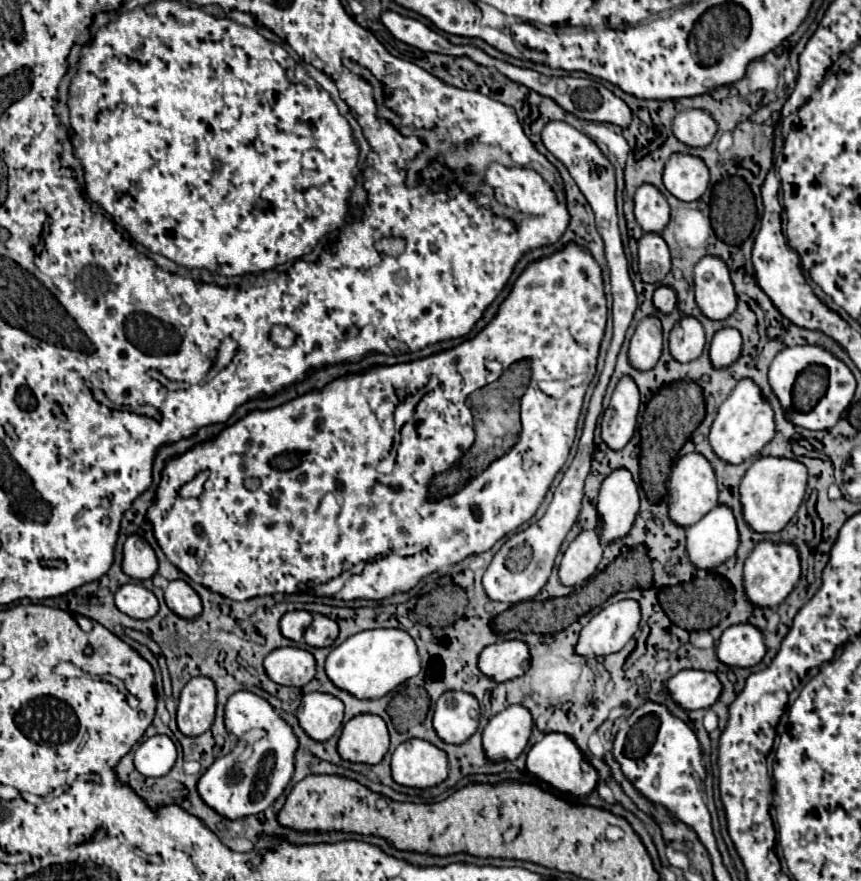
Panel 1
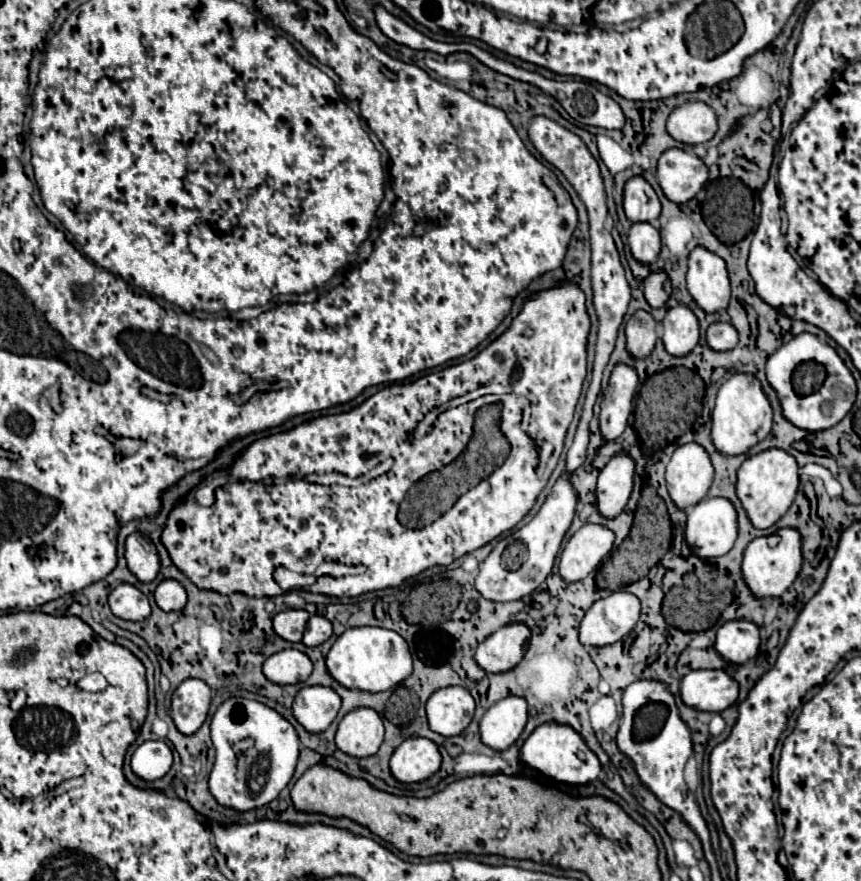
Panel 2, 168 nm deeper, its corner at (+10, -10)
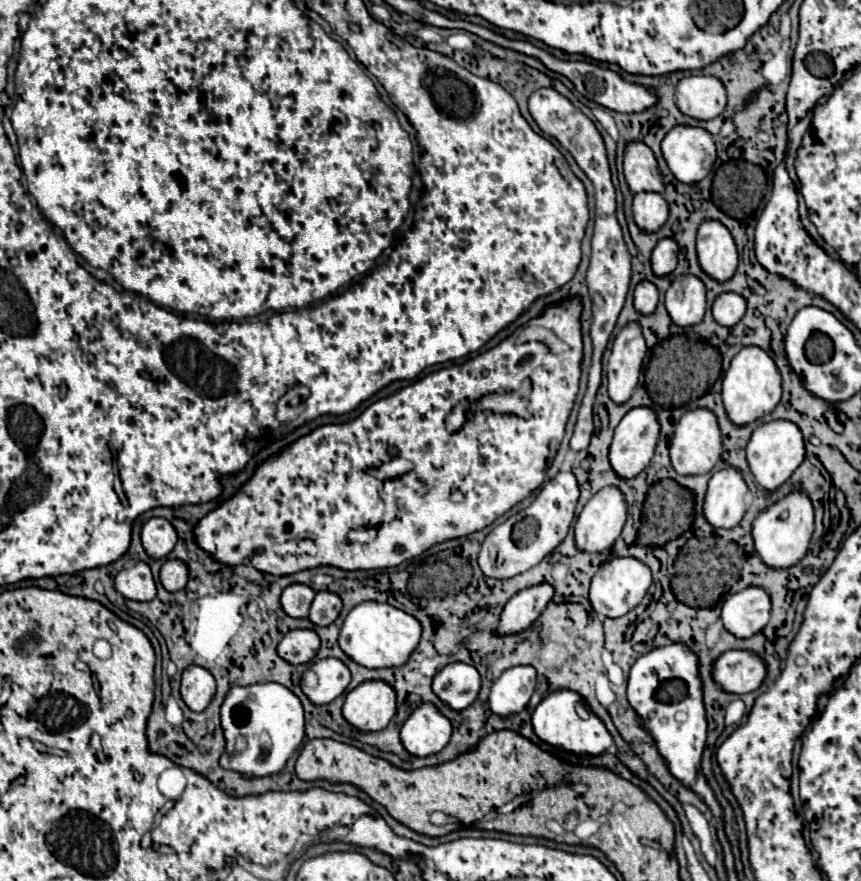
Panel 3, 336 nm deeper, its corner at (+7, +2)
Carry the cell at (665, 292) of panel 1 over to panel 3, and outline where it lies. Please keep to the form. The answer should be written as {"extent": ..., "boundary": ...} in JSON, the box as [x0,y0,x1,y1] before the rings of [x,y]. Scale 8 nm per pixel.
{"extent":[652,237,678,277],"boundary":[[[664,237],[656,243],[652,251],[652,269],[656,275],[664,277],[670,275],[676,267],[676,255],[678,255],[678,243],[670,237]]]}

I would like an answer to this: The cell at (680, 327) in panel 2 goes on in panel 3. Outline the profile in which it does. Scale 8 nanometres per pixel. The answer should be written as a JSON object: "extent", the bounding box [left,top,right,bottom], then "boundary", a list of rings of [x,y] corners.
{"extent":[666,275,706,327],"boundary":[[[678,275],[666,291],[666,309],[680,327],[700,323],[706,311],[706,285],[696,275]]]}

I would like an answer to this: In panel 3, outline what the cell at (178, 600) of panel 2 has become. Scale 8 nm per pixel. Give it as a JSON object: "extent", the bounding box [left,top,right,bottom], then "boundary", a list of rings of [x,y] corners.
{"extent":[160,559,188,591],"boundary":[[[168,559],[160,569],[160,581],[166,591],[180,591],[188,583],[188,567],[180,559]]]}

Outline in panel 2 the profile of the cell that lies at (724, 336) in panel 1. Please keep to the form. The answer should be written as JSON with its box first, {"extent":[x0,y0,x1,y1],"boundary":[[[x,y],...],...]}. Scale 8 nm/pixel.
{"extent":[707,321,739,351],"boundary":[[[725,321],[713,323],[707,329],[707,343],[713,351],[731,351],[737,345],[737,339],[739,339],[737,331]]]}

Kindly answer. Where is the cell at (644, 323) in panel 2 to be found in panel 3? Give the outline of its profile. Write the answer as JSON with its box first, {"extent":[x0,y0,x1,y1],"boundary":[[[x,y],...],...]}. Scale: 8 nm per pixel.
{"extent":[634,281,658,315],"boundary":[[[640,281],[634,289],[634,307],[642,313],[642,315],[650,315],[658,305],[658,289],[654,283],[650,281]]]}

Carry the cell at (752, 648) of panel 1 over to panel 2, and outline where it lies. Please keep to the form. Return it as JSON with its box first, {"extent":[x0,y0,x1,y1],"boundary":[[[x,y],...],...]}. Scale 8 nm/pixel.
{"extent":[717,621,759,665],"boundary":[[[727,621],[717,631],[717,653],[735,665],[753,659],[759,649],[759,627],[749,621]]]}

